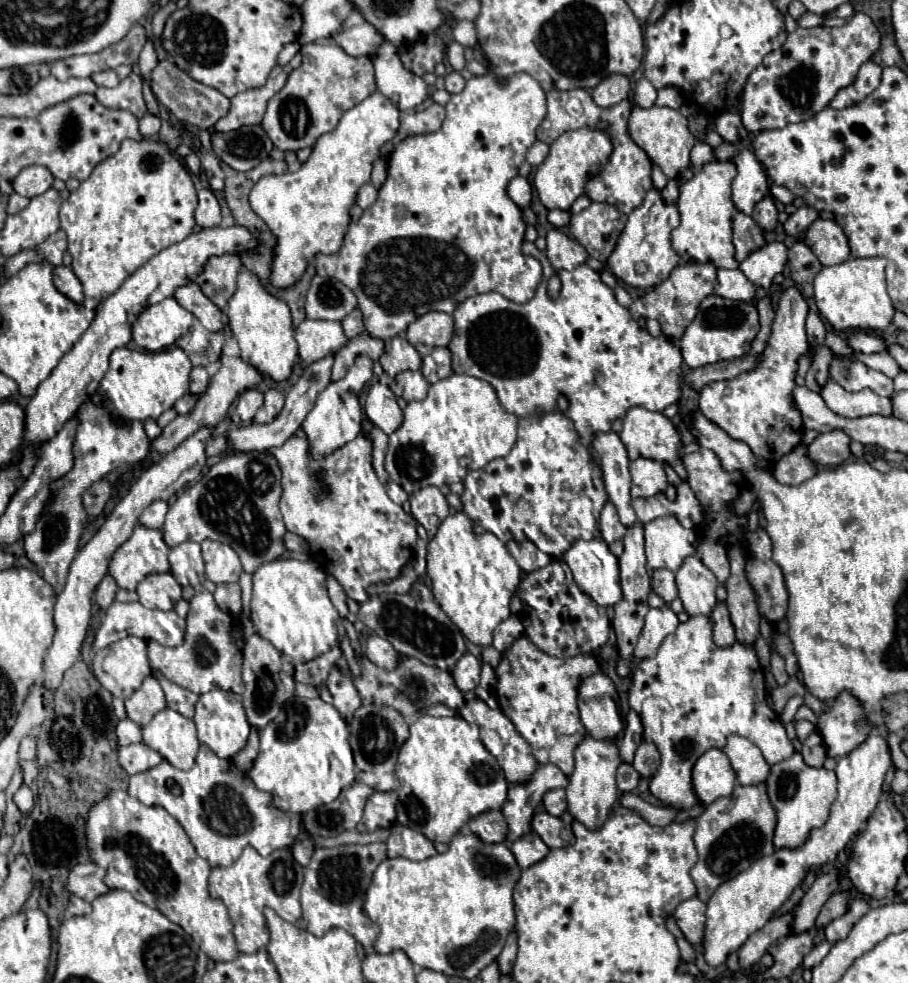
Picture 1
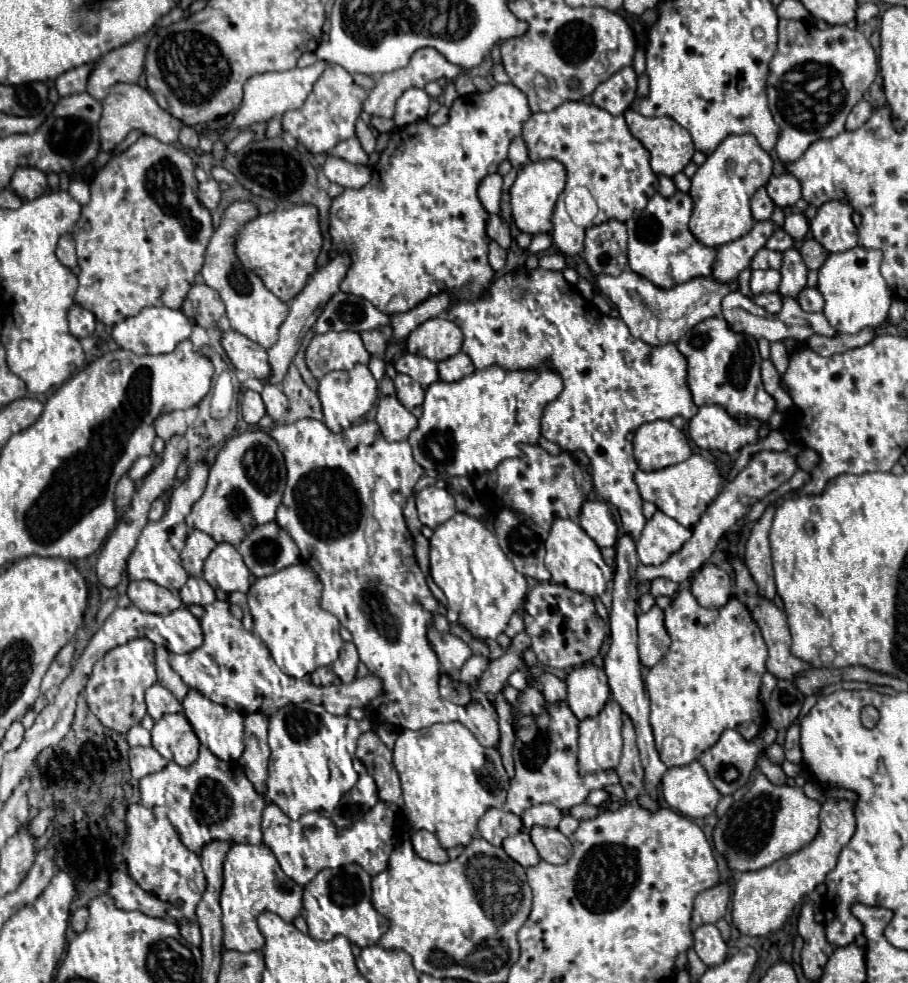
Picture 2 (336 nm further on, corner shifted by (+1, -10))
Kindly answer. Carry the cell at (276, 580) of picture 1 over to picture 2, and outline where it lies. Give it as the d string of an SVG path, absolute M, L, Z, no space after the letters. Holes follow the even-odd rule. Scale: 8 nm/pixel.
M294 564L290 568L274 572L270 576L258 578L248 590L248 606L250 606L250 612L254 616L254 634L258 634L262 638L262 642L272 652L272 658L276 660L276 664L288 676L302 678L306 674L312 674L316 668L330 666L334 660L338 660L340 646L344 644L340 634L338 634L340 622L334 614L326 612L320 606L320 596L322 596L322 582L316 576L316 572L306 564Z

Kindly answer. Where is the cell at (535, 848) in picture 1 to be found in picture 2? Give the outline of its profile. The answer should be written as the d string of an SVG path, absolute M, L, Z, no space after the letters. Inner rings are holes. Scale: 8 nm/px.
M518 832L518 836L510 836L502 842L506 854L512 858L512 860L518 860L518 864L522 864L524 868L528 866L536 866L540 862L540 856L538 856L538 850L534 848L530 836L526 832Z

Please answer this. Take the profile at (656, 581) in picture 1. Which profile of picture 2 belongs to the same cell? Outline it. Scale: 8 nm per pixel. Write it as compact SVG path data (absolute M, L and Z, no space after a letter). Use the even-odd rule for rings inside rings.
M654 578L652 580L652 586L650 586L650 592L658 598L658 596L674 596L678 592L678 584L668 580L668 578Z

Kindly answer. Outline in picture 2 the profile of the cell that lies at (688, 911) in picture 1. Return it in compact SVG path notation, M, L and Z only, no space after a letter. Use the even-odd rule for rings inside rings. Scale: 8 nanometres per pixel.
M704 924L694 932L694 950L706 966L722 964L728 956L728 946L714 924Z

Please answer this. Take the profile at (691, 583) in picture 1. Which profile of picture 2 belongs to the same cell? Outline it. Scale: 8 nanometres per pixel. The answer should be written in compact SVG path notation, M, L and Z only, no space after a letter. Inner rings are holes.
M704 564L692 580L692 594L704 608L720 608L732 596L730 576L714 564Z

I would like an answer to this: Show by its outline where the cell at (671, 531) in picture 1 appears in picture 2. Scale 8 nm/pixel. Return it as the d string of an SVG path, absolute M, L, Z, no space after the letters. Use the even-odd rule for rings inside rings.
M656 510L656 514L646 522L640 542L636 546L642 564L662 564L670 554L682 548L682 544L692 536L690 528L684 528L674 518Z

